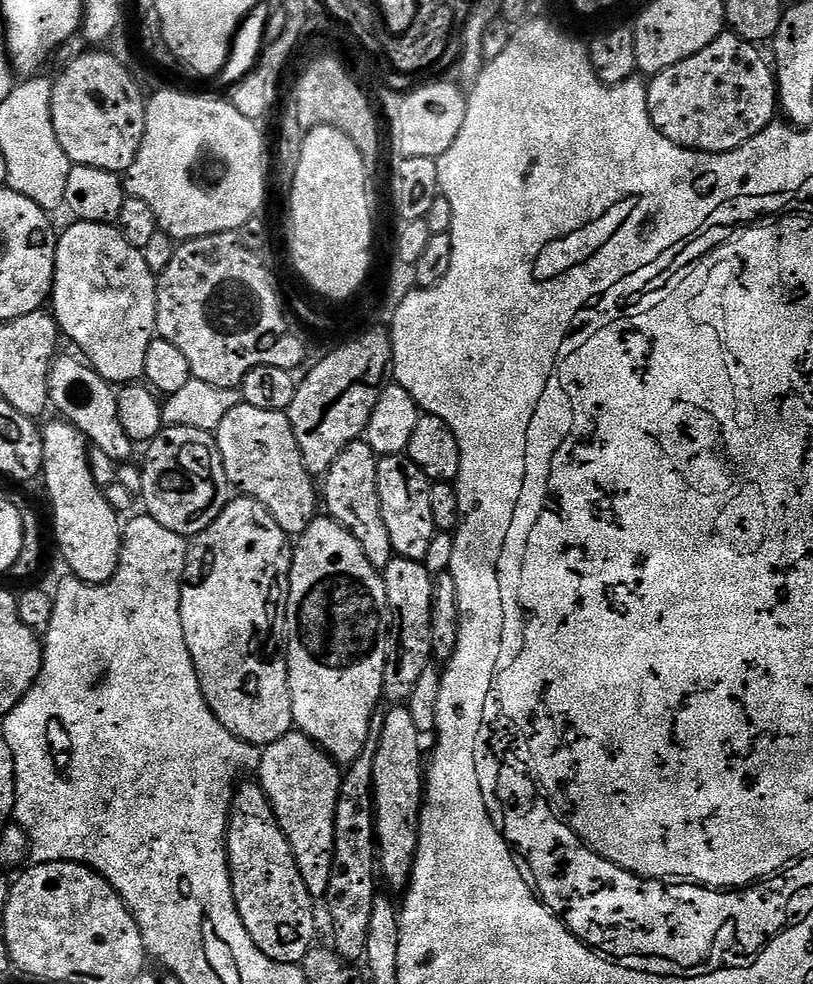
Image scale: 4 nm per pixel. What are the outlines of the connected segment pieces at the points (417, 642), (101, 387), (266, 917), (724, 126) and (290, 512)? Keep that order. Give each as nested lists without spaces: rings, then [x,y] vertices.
[[[393,558],[383,569],[384,585],[388,595],[388,605],[394,617],[395,627],[400,632],[400,664],[390,662],[384,675],[383,699],[392,706],[404,706],[409,703],[426,669],[433,663],[431,646],[431,612],[434,606],[433,575],[418,560]]]
[[[57,355],[50,366],[48,375],[48,402],[53,409],[57,408],[59,415],[69,424],[75,425],[92,448],[101,448],[118,462],[128,462],[133,459],[134,442],[122,430],[122,422],[118,422],[117,389],[108,381],[103,380],[79,355]]]
[[[256,782],[246,784],[239,789],[234,801],[228,830],[228,862],[232,866],[232,889],[236,895],[236,904],[240,907],[242,922],[262,954],[279,964],[300,964],[317,943],[316,908],[312,905],[315,904],[314,897],[306,890],[306,882],[302,882],[302,874],[298,870],[290,842],[276,821],[276,812],[269,804],[264,789]]]
[[[725,30],[721,32],[717,40],[710,42],[710,46],[706,46],[706,50],[698,50],[698,54],[694,54],[690,58],[678,62],[678,66],[670,66],[670,70],[662,70],[658,75],[651,77],[646,84],[648,90],[648,109],[650,110],[650,118],[654,122],[656,129],[666,138],[670,138],[670,142],[674,142],[679,148],[689,148],[695,152],[733,152],[742,147],[742,145],[750,142],[758,134],[765,132],[777,119],[780,93],[773,65],[770,63],[770,60],[768,64],[767,58],[756,48],[759,47],[753,41],[743,40],[735,32]]]
[[[241,402],[226,414],[214,435],[229,485],[237,493],[257,500],[289,538],[303,536],[317,515],[318,484],[306,470],[287,412],[258,410],[258,406]]]

